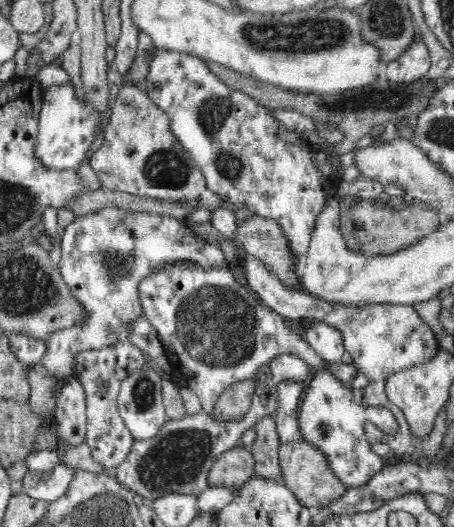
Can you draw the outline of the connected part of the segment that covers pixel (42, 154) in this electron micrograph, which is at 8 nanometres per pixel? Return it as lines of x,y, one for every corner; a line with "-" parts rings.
72,83
49,87
44,90
44,96
45,105
42,106
39,115
35,154
47,168
75,172
86,159
86,153
96,139
97,125
101,117
98,117
94,105
88,98
77,98

